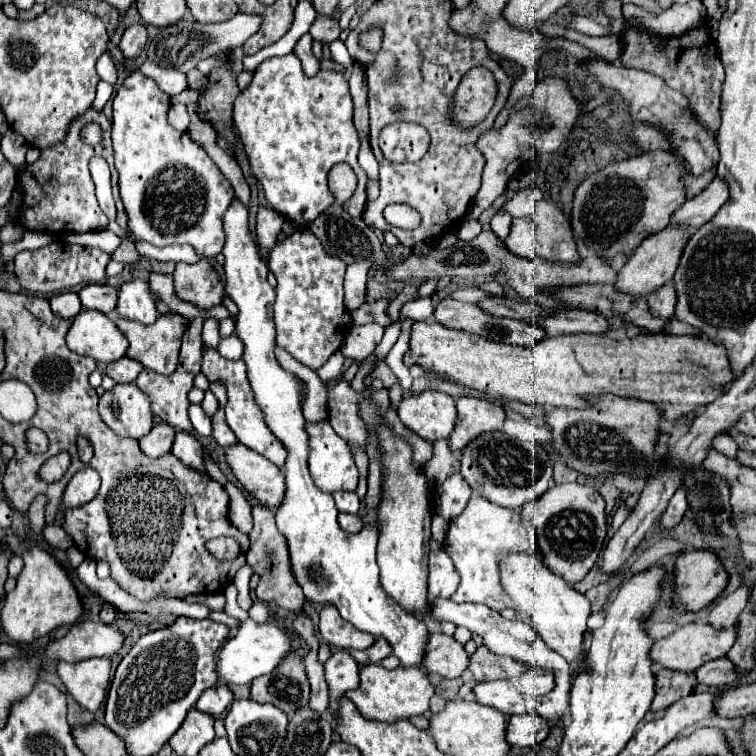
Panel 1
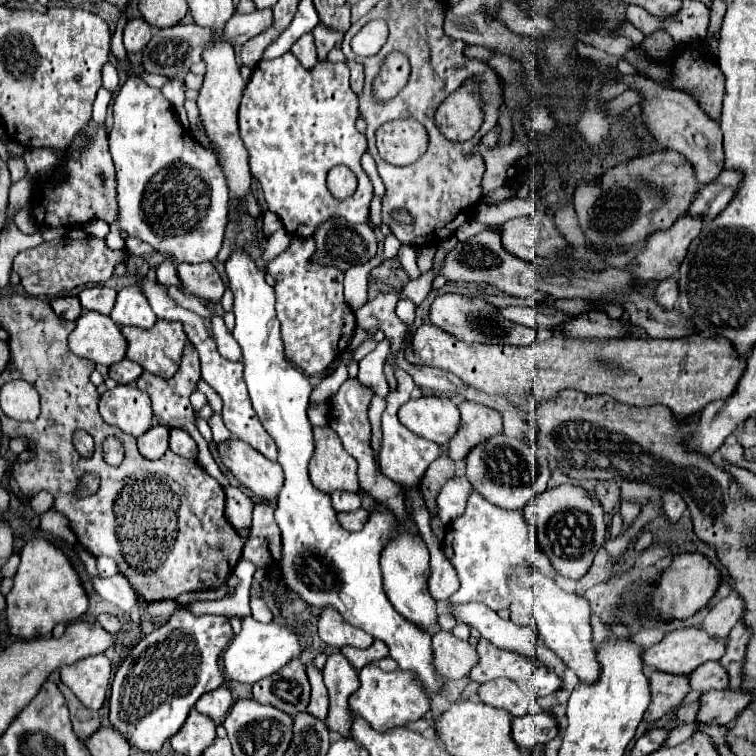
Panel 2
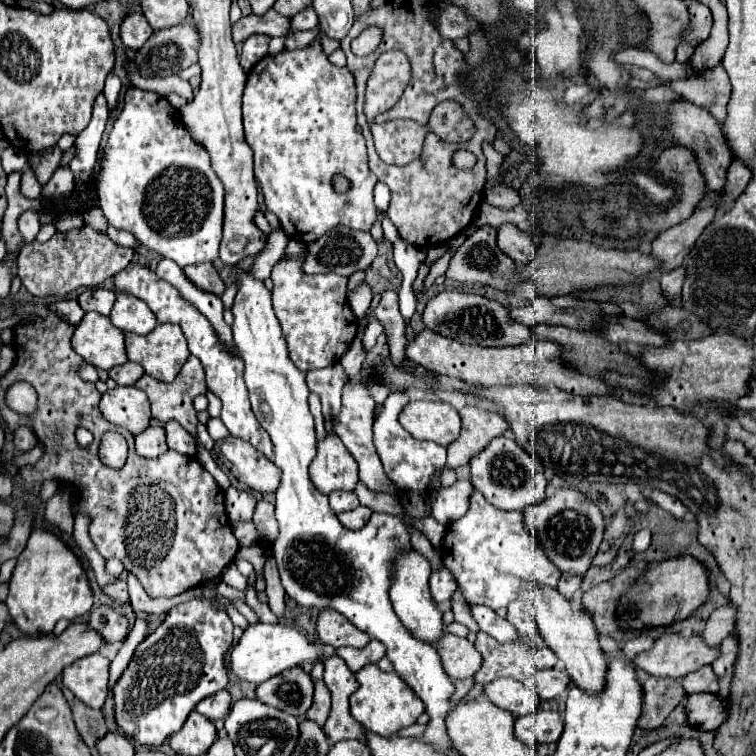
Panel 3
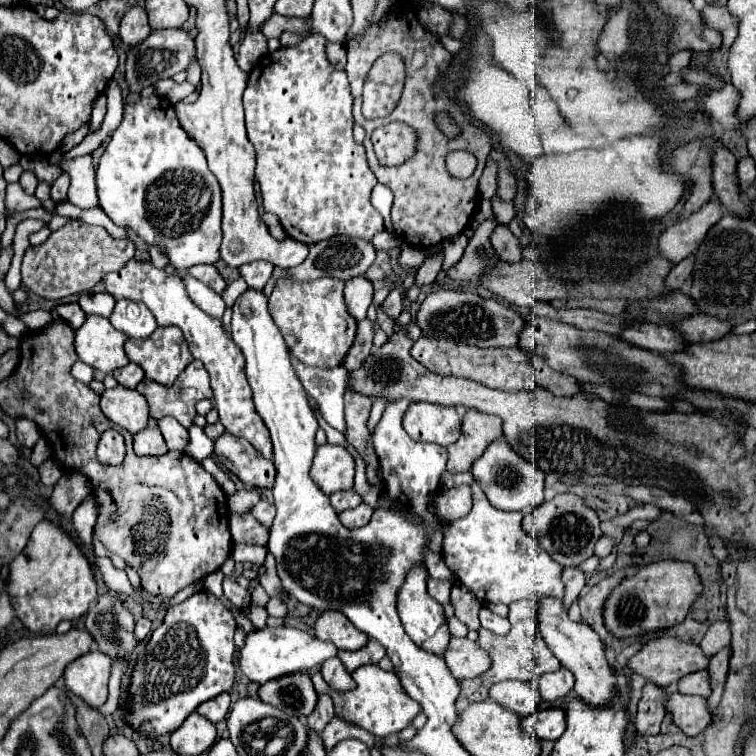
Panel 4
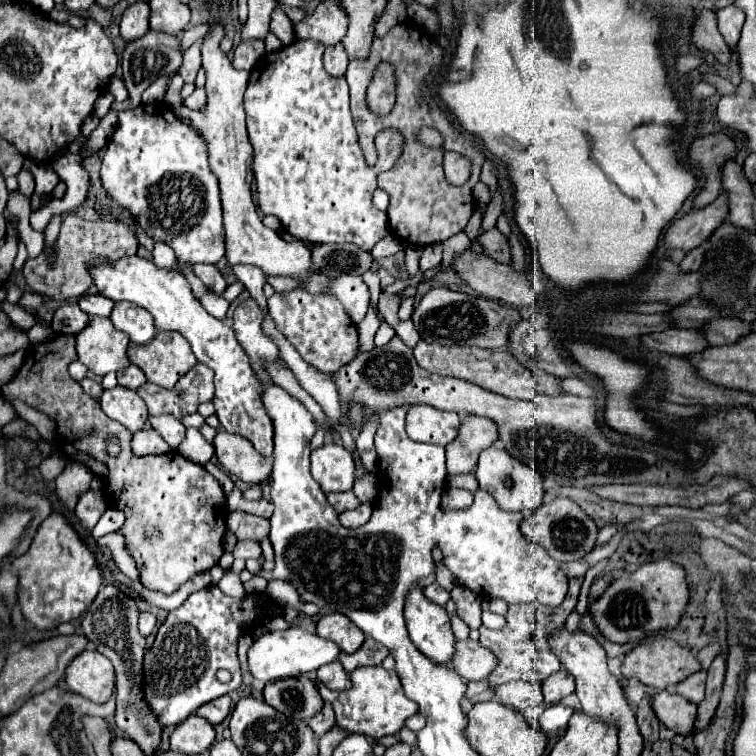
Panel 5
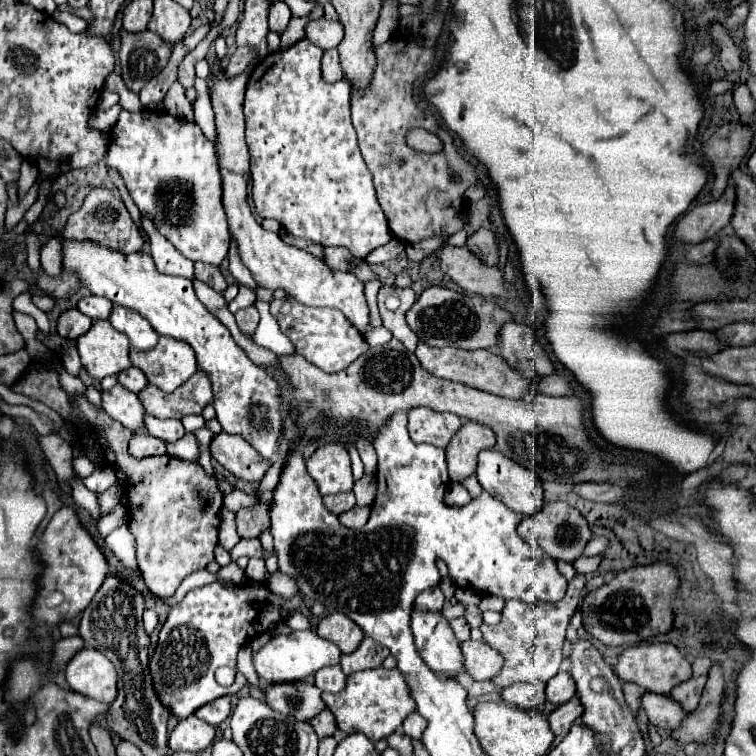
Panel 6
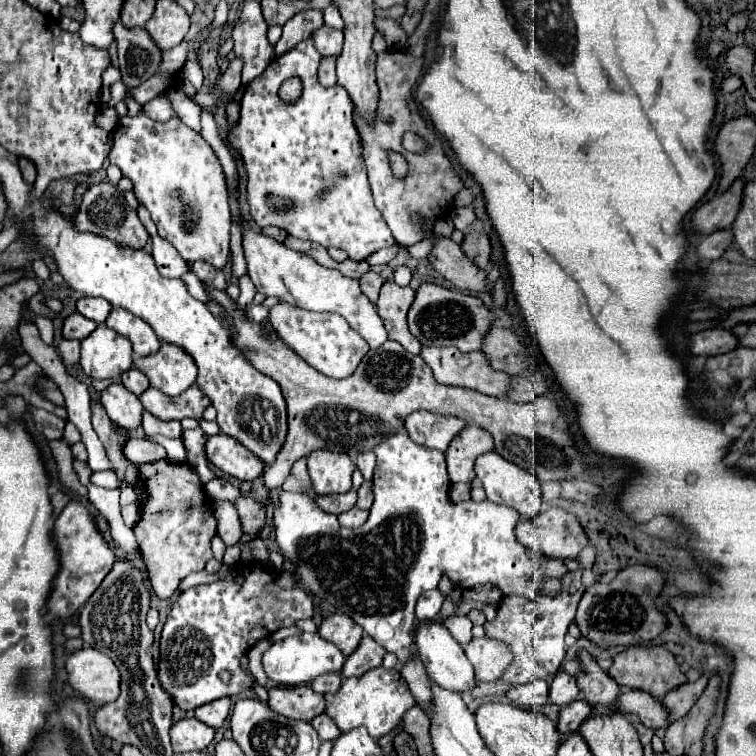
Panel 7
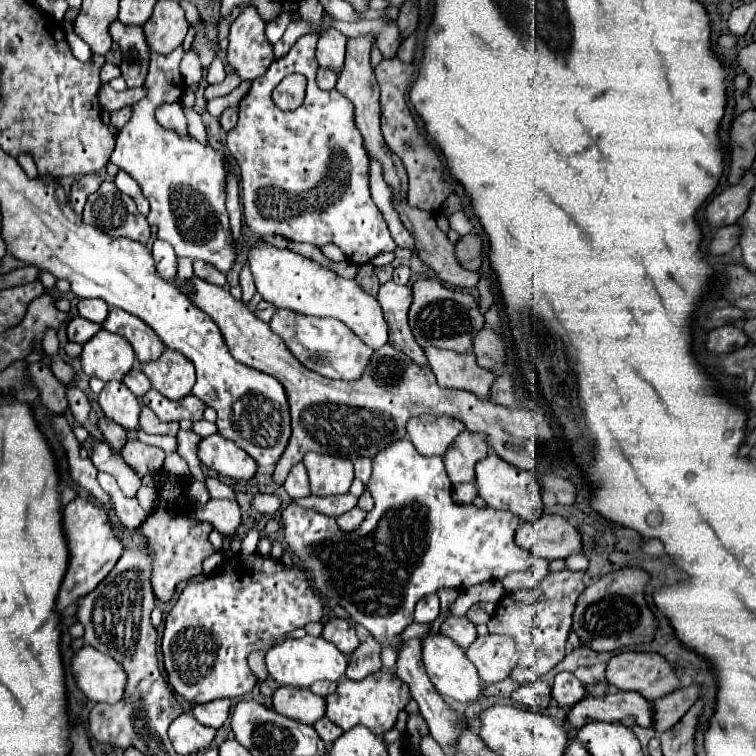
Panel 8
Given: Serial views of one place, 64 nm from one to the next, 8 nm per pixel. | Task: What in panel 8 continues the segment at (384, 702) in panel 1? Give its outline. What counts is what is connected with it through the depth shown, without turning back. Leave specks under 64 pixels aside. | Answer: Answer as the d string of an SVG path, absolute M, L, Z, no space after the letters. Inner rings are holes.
M382 668L376 674L366 676L362 682L354 682L348 678L340 680L336 692L326 698L326 702L328 702L326 716L342 730L350 730L356 724L362 724L362 726L370 728L376 736L382 736L384 732L388 732L394 726L398 712L408 704L408 700L410 700L408 684L404 684L396 676L394 670Z

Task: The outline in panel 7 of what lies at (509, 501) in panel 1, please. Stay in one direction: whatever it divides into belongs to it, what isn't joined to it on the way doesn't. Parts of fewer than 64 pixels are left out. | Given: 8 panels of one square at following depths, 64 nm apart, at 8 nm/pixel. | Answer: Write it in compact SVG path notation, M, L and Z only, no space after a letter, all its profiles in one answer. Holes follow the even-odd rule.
M488 452L482 454L476 460L476 478L482 482L482 488L486 490L486 498L492 500L494 504L504 504L508 508L514 508L522 520L532 518L540 512L542 506L542 492L540 492L540 482L536 480L536 476L524 468L518 468L516 464L504 460L500 454L496 452Z

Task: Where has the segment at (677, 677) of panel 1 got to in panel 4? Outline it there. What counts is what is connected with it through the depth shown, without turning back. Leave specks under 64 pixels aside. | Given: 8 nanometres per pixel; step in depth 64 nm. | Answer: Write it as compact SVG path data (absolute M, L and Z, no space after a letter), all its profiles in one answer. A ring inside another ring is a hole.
M646 682L642 690L642 700L638 702L638 714L636 714L636 730L646 736L656 736L660 732L660 724L666 716L664 712L664 698L668 692L652 682Z

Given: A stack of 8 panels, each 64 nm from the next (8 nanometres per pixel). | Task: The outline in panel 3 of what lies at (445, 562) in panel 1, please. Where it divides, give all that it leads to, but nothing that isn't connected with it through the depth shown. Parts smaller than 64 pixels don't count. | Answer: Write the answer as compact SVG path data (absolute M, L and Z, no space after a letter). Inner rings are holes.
M442 566L436 572L432 572L432 576L430 576L430 592L432 592L436 602L450 600L450 596L454 594L456 588L458 588L458 584L456 584L454 576L448 572L446 566Z

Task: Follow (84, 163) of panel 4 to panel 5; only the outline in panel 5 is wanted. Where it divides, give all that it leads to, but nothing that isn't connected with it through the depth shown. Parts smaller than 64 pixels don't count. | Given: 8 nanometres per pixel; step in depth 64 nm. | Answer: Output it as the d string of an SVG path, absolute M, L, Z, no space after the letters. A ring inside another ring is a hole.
M70 152L58 154L52 162L52 168L64 180L68 192L62 200L50 200L46 206L42 206L38 212L30 216L30 224L36 230L44 230L44 226L50 222L52 216L64 214L80 206L88 194L88 172L84 170L84 164L78 154L70 154Z

